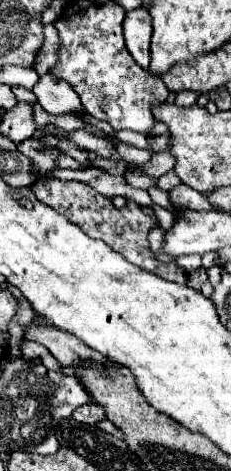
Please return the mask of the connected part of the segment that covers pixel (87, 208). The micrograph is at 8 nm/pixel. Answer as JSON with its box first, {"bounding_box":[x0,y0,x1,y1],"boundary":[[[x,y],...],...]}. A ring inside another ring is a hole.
{"bounding_box":[31,179,187,285],"boundary":[[[45,179],[45,181],[37,181],[31,187],[31,191],[35,193],[35,197],[39,201],[43,201],[51,209],[59,211],[61,215],[65,215],[69,221],[77,223],[89,237],[105,241],[113,251],[121,253],[133,265],[137,265],[141,269],[147,269],[149,273],[155,273],[155,275],[159,275],[163,279],[169,279],[173,283],[179,283],[179,285],[187,283],[185,281],[185,271],[179,265],[165,265],[165,263],[155,261],[153,253],[149,251],[147,233],[153,225],[157,225],[157,217],[155,215],[145,215],[135,201],[127,201],[127,205],[123,209],[117,209],[109,197],[101,195],[99,191],[95,191],[93,187],[89,187],[81,181]]]}

